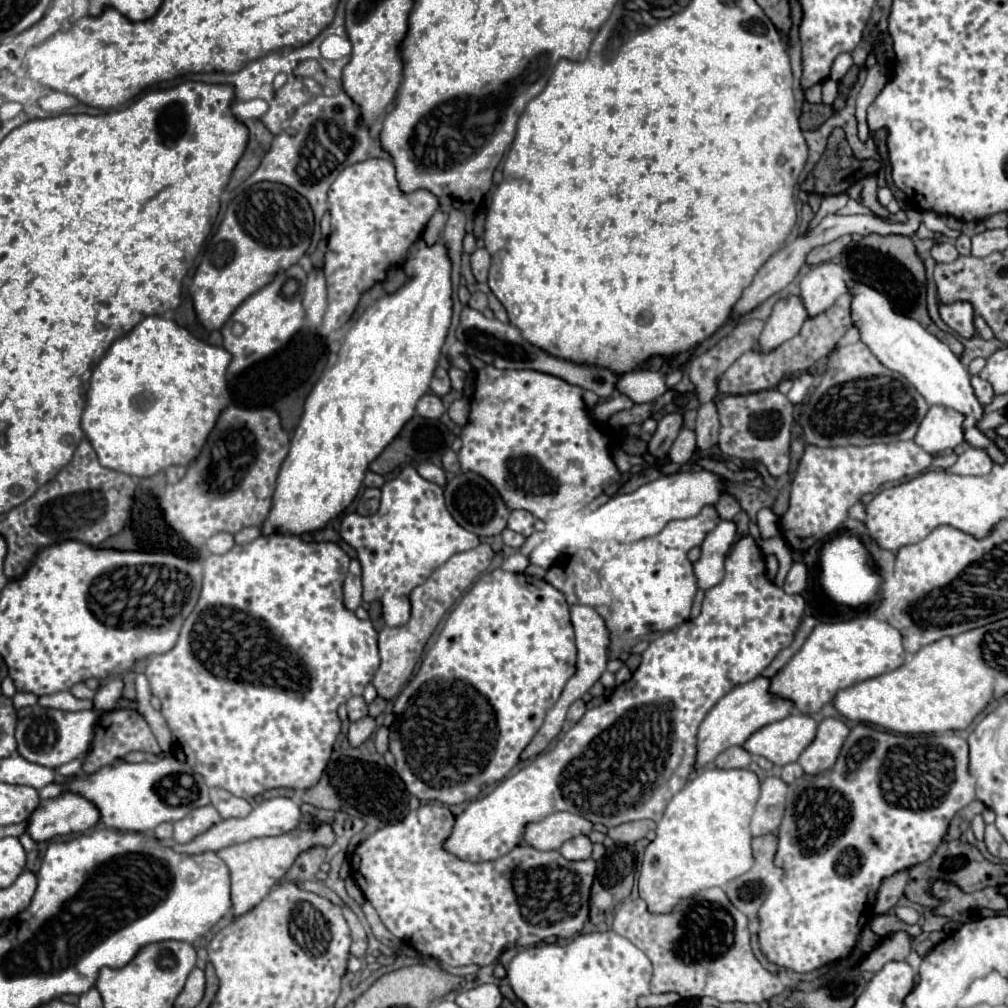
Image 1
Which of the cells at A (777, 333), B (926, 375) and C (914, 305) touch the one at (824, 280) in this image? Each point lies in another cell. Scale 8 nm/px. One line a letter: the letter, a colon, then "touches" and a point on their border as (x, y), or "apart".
A: touches (803, 305)
B: touches (846, 285)
C: touches (844, 269)

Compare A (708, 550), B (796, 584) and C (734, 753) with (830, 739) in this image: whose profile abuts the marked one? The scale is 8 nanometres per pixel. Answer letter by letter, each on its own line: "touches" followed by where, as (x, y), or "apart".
A: apart
B: apart
C: apart

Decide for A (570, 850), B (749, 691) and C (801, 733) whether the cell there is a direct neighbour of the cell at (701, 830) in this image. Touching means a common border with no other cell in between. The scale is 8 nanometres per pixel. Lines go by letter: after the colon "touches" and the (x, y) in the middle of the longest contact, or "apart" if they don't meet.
A: apart
B: touches (703, 767)
C: touches (765, 757)

